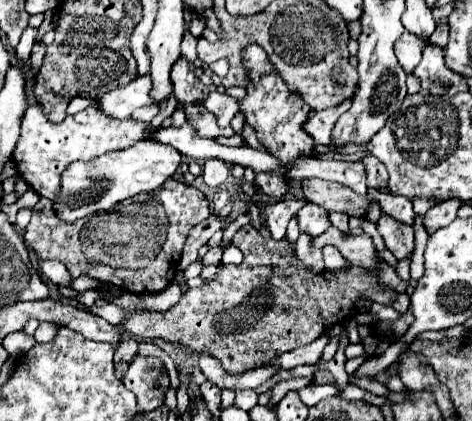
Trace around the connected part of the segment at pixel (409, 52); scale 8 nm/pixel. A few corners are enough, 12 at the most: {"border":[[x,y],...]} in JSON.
{"border":[[408,31],[398,39],[396,55],[406,73],[412,73],[426,39]]}

